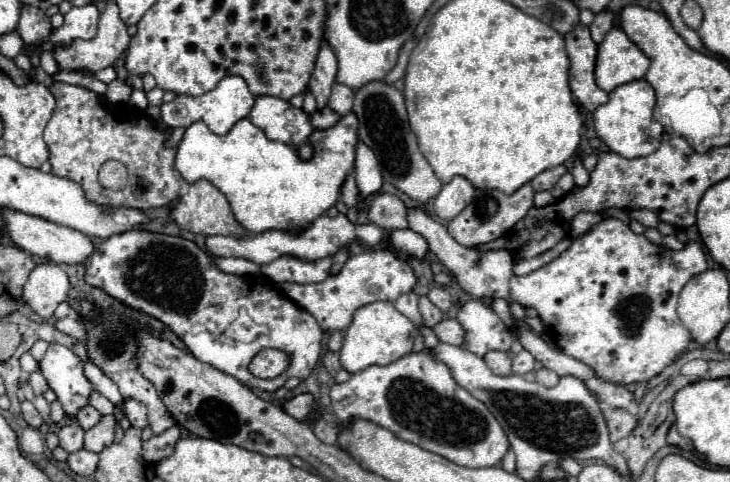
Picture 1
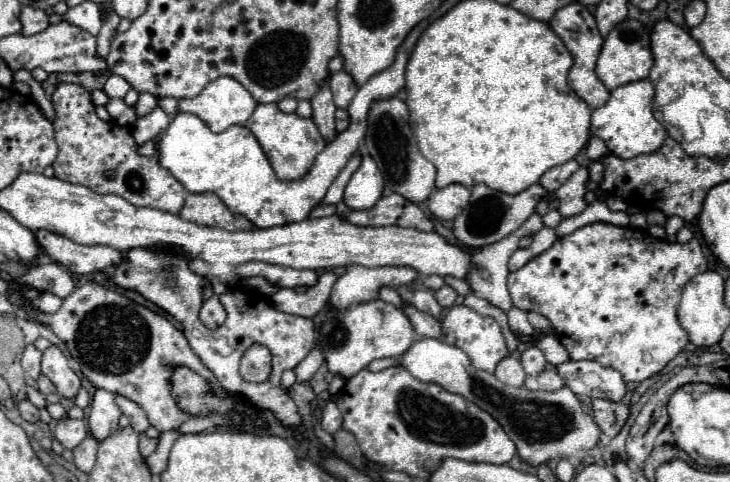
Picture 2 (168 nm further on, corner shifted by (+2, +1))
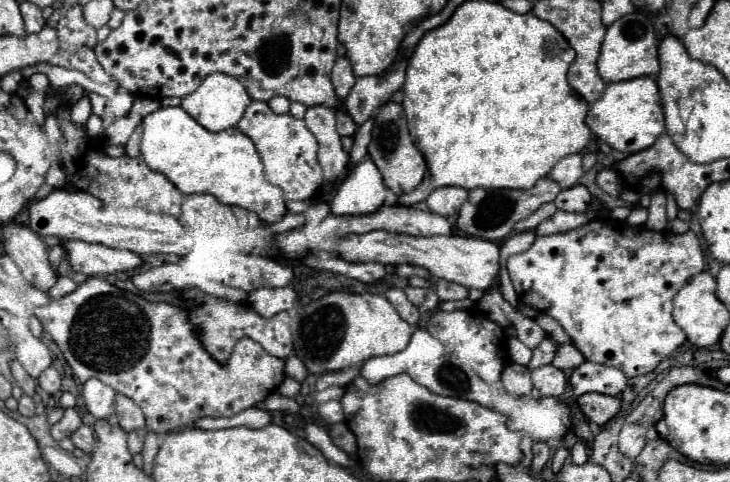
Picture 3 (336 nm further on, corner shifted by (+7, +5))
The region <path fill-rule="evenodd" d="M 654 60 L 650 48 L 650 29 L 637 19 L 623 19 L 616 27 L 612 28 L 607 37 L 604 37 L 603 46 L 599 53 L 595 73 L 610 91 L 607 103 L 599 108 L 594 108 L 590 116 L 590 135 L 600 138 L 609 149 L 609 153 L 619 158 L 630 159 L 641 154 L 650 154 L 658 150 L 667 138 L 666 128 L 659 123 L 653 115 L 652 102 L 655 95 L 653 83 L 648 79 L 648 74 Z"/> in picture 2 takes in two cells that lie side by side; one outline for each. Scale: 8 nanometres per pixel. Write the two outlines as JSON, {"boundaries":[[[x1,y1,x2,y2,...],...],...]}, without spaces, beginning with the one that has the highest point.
{"boundaries":[[[623,19,604,37,595,73,609,91,629,82,648,79,654,60,650,48,650,29,637,19]],[[649,79,636,80,610,90,608,102,591,111,590,135,600,138,607,145,609,153,619,158,630,159,655,152,663,145,667,132,654,118,652,109,654,95,655,89]]]}

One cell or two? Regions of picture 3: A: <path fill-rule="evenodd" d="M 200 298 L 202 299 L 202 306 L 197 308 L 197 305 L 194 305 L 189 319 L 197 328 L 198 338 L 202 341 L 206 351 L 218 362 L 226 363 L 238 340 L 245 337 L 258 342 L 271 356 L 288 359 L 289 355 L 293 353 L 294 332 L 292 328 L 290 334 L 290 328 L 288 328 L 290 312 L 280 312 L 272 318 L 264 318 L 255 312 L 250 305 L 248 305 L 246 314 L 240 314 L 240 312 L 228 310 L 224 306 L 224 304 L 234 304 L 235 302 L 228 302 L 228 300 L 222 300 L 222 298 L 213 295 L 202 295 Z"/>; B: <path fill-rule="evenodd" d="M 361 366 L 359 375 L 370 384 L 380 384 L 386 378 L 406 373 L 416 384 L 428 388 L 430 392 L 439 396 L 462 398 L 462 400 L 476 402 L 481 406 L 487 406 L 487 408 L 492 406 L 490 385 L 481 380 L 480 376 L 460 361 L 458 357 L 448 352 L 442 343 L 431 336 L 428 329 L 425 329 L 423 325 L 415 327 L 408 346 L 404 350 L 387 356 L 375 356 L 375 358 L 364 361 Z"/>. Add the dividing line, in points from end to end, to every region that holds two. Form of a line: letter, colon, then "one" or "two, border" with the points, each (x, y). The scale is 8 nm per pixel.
A: one
B: one

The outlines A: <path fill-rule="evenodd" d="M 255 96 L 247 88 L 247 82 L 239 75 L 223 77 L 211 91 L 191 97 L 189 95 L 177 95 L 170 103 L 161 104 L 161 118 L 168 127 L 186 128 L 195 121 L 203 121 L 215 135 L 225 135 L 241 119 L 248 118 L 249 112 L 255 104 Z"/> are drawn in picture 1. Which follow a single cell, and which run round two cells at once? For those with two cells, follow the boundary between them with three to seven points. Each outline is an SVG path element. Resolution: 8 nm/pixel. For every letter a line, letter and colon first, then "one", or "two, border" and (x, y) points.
A: one

